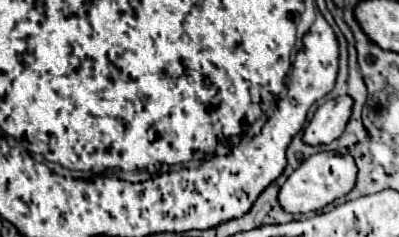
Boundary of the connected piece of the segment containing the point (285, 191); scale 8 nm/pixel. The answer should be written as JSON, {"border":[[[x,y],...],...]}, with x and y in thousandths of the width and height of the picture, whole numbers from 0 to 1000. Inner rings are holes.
{"border":[[[794,641],[779,667],[769,667],[709,776],[699,810],[699,852],[714,895],[734,903],[769,903],[815,878],[845,835],[860,835],[885,802],[895,768],[895,700],[885,658],[835,650],[835,641]]]}

